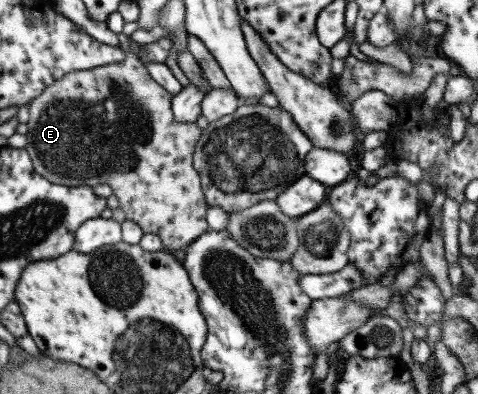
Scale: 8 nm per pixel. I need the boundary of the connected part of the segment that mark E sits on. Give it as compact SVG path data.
M128 55L128 59L124 58L122 61L106 66L71 71L57 79L52 85L45 87L42 94L31 101L28 107L30 110L30 120L27 123L28 132L25 134L28 144L25 149L29 153L36 173L48 179L48 182L68 187L78 187L79 185L94 187L96 184L108 184L113 189L113 194L119 199L119 207L124 210L126 219L138 224L143 234L158 235L165 251L186 249L192 242L196 242L200 235L210 229L206 222L208 203L205 201L198 171L192 165L192 155L194 155L196 143L200 140L203 130L198 127L197 122L176 123L171 107L172 99L173 96L150 76L143 61L136 59L134 55Z

